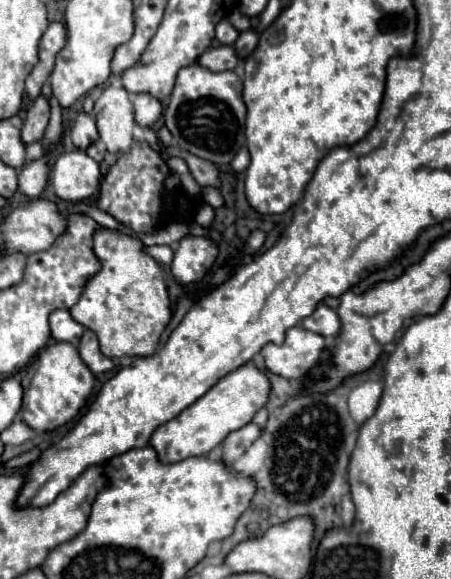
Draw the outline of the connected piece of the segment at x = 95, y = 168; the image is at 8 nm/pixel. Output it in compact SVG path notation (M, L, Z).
M83 150L65 152L53 166L51 184L61 200L83 202L93 198L101 184L99 164Z

